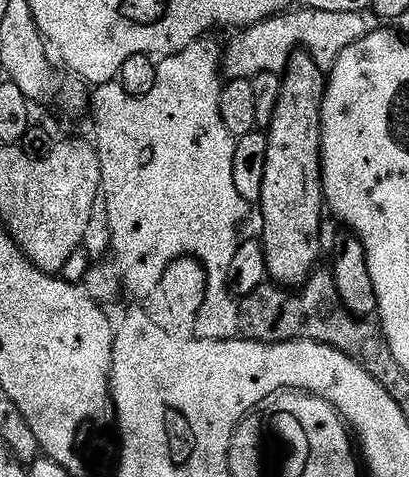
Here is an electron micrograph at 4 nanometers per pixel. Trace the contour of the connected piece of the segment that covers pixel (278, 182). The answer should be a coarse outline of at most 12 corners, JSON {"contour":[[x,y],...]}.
{"contour":[[306,51],[266,130],[267,276],[302,287],[319,261],[323,100]]}

